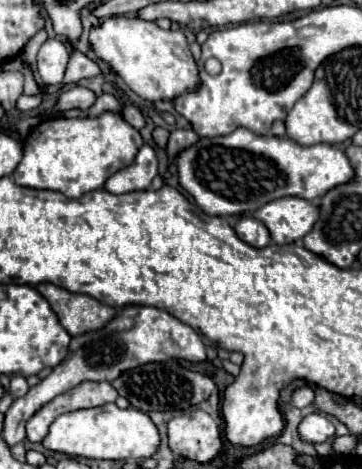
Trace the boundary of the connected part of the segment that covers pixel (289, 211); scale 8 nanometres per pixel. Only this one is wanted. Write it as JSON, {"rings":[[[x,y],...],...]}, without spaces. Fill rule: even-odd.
{"rings":[[[281,197],[257,209],[255,217],[269,229],[273,243],[285,245],[303,239],[313,229],[317,205],[301,197]]]}

